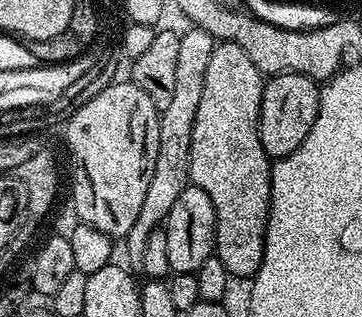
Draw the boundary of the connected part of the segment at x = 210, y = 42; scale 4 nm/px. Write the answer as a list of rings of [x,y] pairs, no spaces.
[[[193,26],[187,29],[187,32],[183,31],[180,35],[180,50],[176,62],[176,87],[172,99],[168,101],[168,106],[161,109],[158,118],[160,146],[156,154],[156,166],[152,170],[152,182],[148,182],[148,194],[144,194],[144,206],[140,206],[140,218],[136,218],[132,230],[128,230],[128,234],[124,237],[124,244],[134,258],[140,258],[144,254],[144,246],[148,246],[148,238],[165,221],[172,206],[176,206],[176,198],[180,198],[190,178],[192,126],[196,122],[196,106],[200,106],[200,97],[204,95],[204,74],[208,74],[208,61],[212,58],[212,50],[216,41],[212,34],[208,34],[208,30],[200,30]]]

